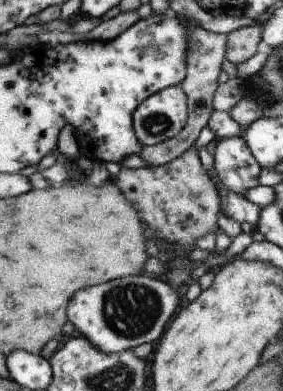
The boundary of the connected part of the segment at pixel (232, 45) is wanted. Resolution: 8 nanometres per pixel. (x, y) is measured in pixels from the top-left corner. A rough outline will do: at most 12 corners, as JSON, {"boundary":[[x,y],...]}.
{"boundary":[[256,23],[228,32],[224,59],[233,65],[260,50]]}

